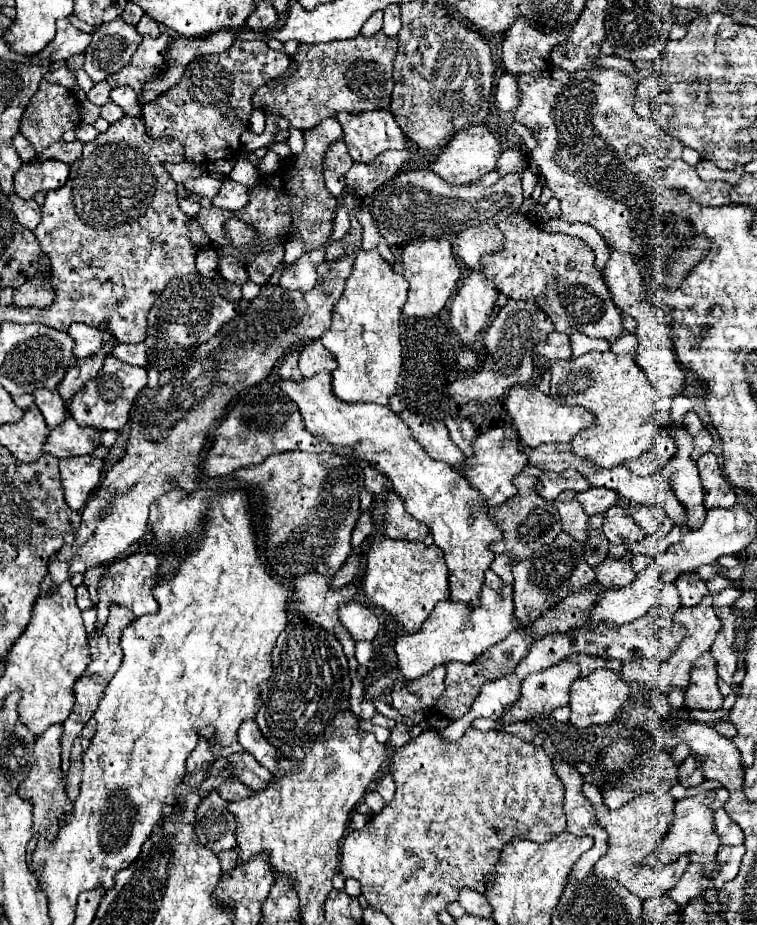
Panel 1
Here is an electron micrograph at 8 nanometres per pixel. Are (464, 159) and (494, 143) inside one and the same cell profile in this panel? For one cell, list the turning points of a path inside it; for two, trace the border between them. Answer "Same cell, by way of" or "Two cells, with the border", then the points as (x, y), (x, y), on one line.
Same cell, by way of (479, 153)

